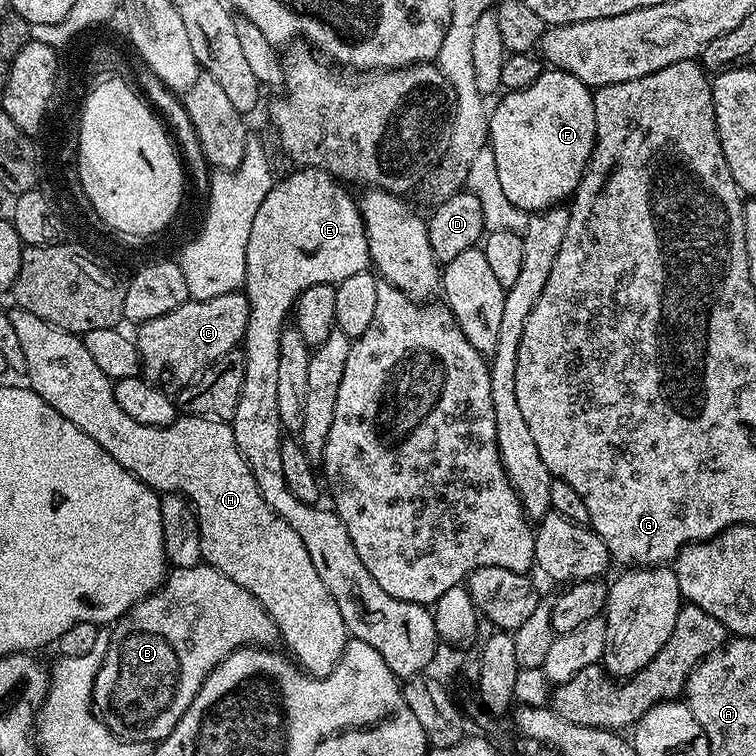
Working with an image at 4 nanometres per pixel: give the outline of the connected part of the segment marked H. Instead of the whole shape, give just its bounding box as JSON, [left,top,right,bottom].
[10,307,350,678]

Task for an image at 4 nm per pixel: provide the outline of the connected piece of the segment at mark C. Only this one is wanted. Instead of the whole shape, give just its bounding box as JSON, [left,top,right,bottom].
[134,290,250,386]

